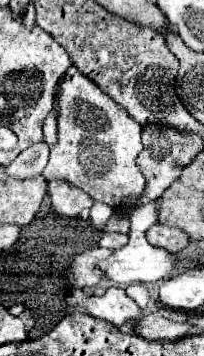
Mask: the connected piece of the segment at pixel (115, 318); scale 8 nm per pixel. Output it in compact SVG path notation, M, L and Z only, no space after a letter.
M72 289L66 301L70 305L82 305L86 313L102 317L116 327L122 327L126 321L134 321L142 315L142 309L124 293L124 289L108 289L102 297L82 297L82 293L76 295L76 289Z

